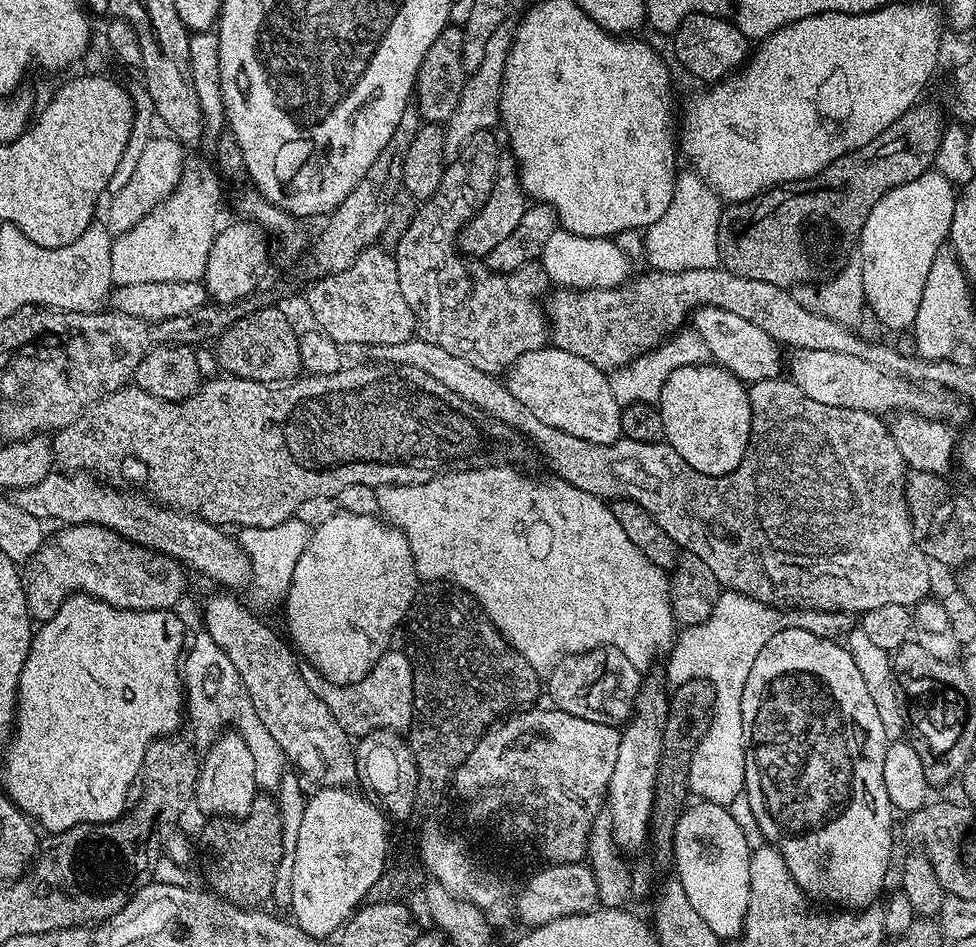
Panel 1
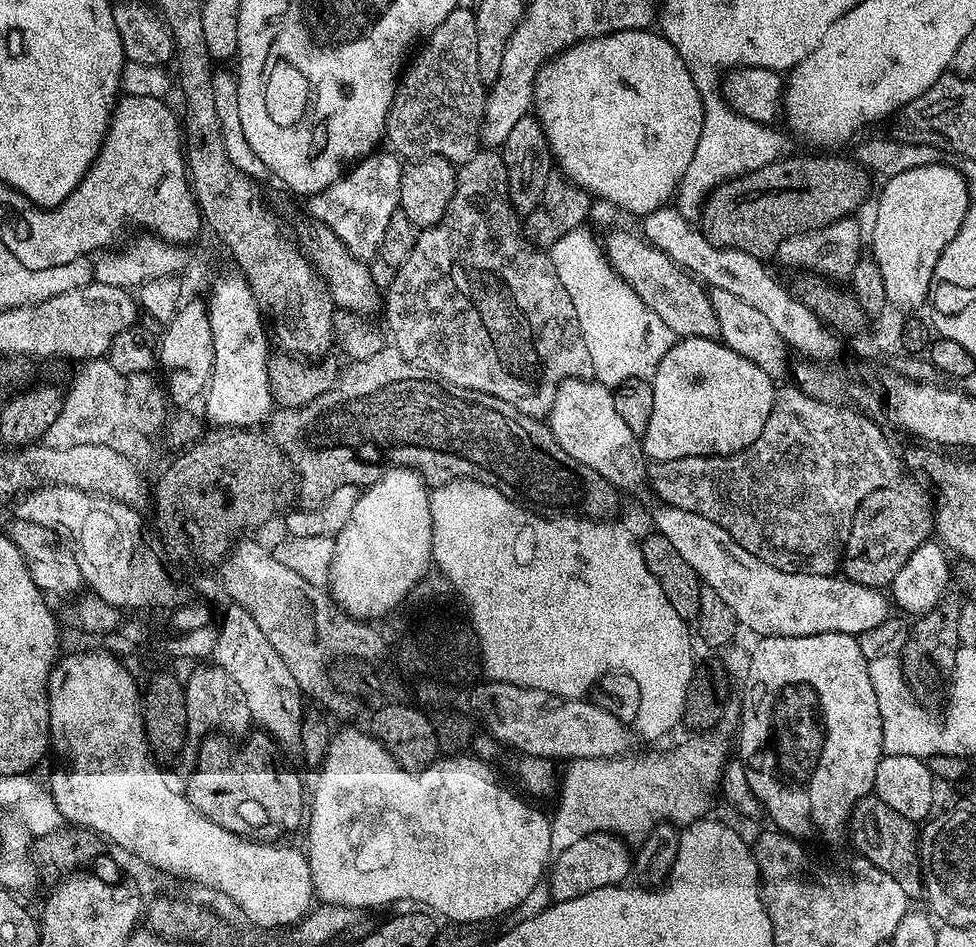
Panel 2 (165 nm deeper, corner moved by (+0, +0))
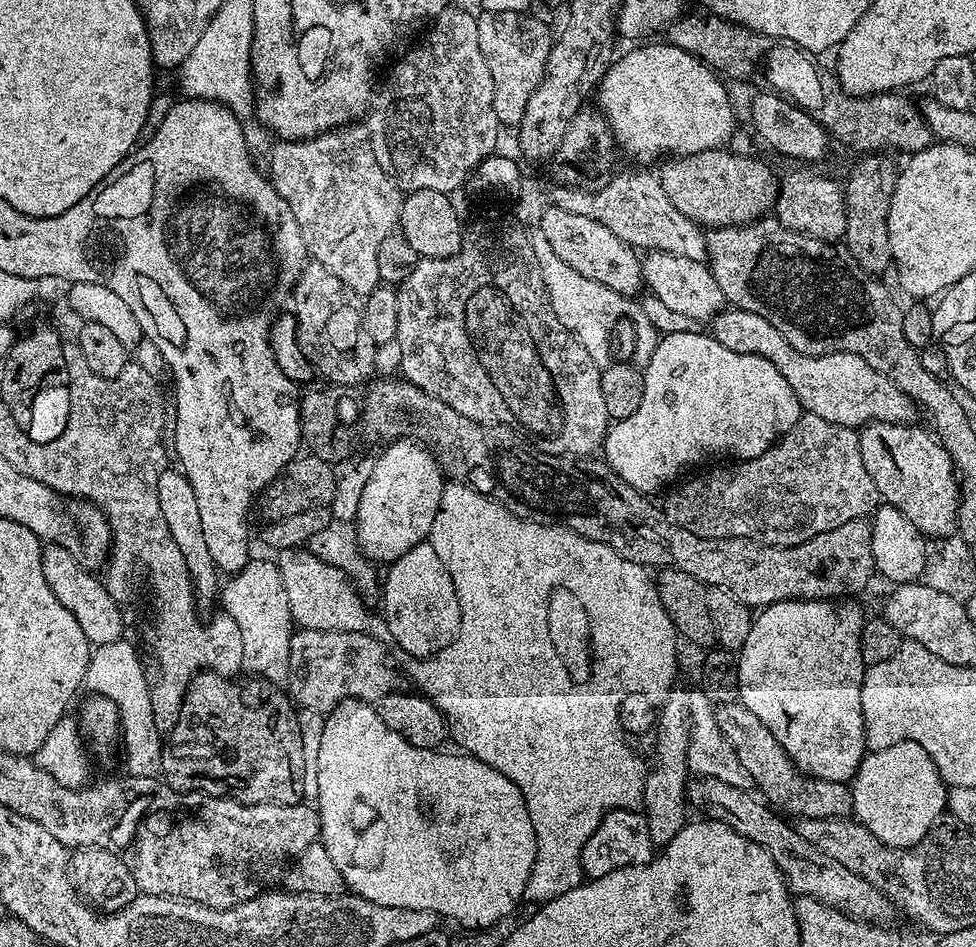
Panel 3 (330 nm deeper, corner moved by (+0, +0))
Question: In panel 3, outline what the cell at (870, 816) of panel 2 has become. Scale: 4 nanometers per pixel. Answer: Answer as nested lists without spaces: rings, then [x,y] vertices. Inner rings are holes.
[[[737,702],[719,705],[716,708],[716,721],[722,734],[730,742],[734,754],[738,754],[738,762],[746,766],[746,772],[750,774],[755,791],[771,807],[783,810],[785,813],[788,811],[789,817],[801,820],[810,818],[829,820],[853,815],[851,787],[847,783],[819,780],[817,776],[808,776],[805,772],[801,772],[788,759],[782,746],[778,746],[770,730],[766,730],[766,726],[762,726],[762,722],[758,722],[758,718],[754,718],[752,711],[744,704]]]

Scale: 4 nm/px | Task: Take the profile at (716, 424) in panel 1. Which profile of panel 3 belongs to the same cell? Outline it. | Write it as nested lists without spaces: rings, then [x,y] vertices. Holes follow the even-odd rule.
[[[669,332],[661,335],[654,354],[643,369],[642,406],[638,406],[630,418],[615,421],[604,438],[602,456],[608,459],[612,467],[609,469],[635,492],[652,494],[659,488],[667,489],[677,479],[675,476],[679,472],[695,464],[704,464],[715,456],[732,456],[728,458],[736,462],[758,458],[801,418],[798,398],[794,390],[790,390],[790,382],[778,374],[778,366],[774,366],[774,362],[766,362],[766,358],[754,354],[726,350],[722,342],[710,334],[704,333],[703,336],[702,332]]]

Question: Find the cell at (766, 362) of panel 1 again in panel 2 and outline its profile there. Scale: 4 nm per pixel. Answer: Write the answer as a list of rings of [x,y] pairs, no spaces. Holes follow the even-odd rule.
[[[612,232],[602,240],[608,265],[636,291],[650,310],[654,310],[654,314],[658,314],[658,318],[662,318],[662,322],[666,322],[666,326],[670,326],[675,336],[715,337],[716,315],[705,285],[679,268],[670,257],[662,254],[662,250],[652,247],[637,233],[636,236],[632,232]]]

